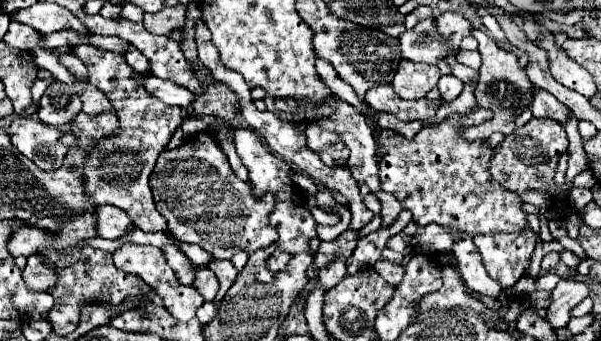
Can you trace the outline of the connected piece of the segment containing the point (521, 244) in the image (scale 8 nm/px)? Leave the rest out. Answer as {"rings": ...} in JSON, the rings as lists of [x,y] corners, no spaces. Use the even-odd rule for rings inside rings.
{"rings":[[[524,229],[520,235],[486,233],[476,235],[474,245],[488,275],[502,287],[514,287],[530,267],[530,257],[536,247],[536,235],[530,229]]]}

